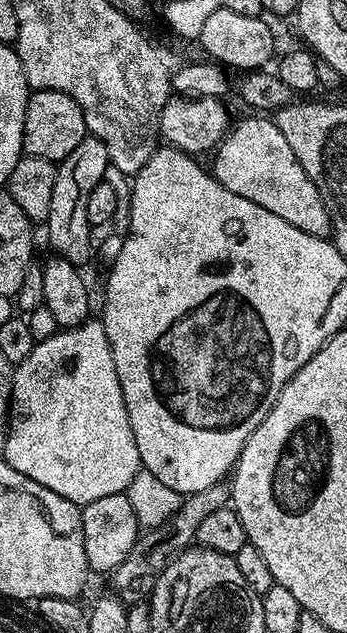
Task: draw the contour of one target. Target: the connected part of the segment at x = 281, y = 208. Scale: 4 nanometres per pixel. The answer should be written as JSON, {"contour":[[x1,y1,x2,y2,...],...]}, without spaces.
{"contour":[[248,114,245,120,231,125,230,131,214,149,216,161,210,164,210,171,226,190,239,194,241,198,250,198,250,202,258,202,262,210,270,210,270,214,278,214,290,226,298,226,298,230,306,230,306,234,327,237,330,232,330,217,320,192,310,182,310,178,302,170,302,162,294,158,294,150,282,138,282,130,278,130,275,119,264,114]]}

